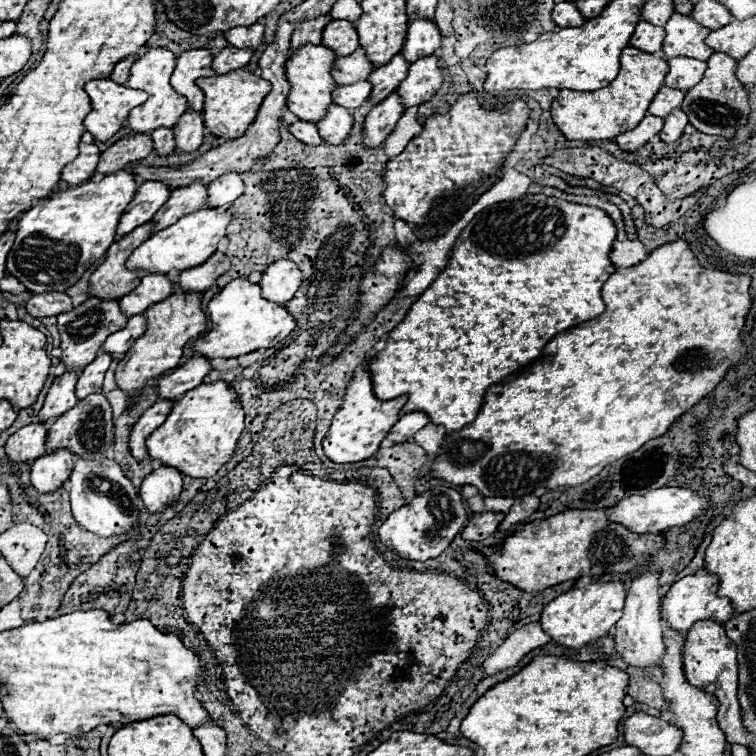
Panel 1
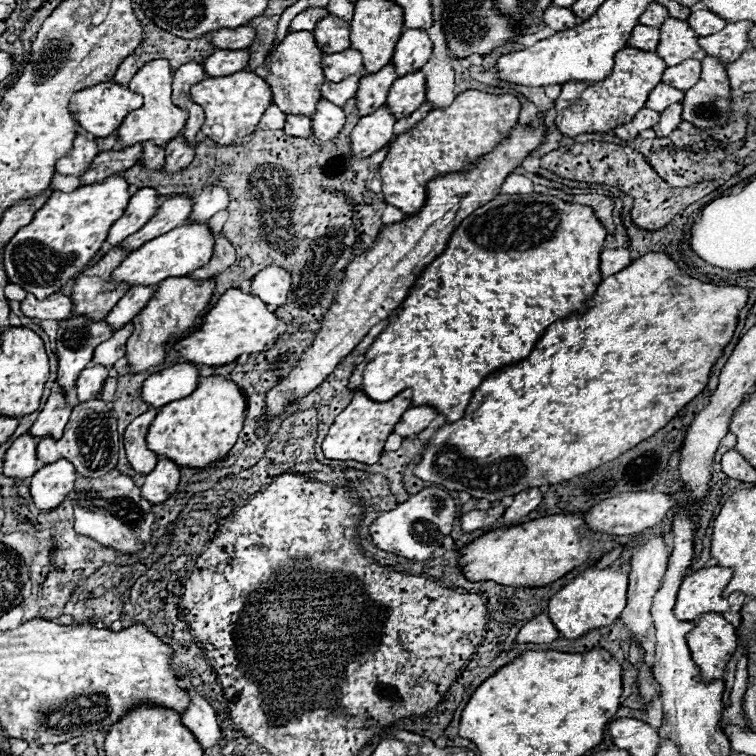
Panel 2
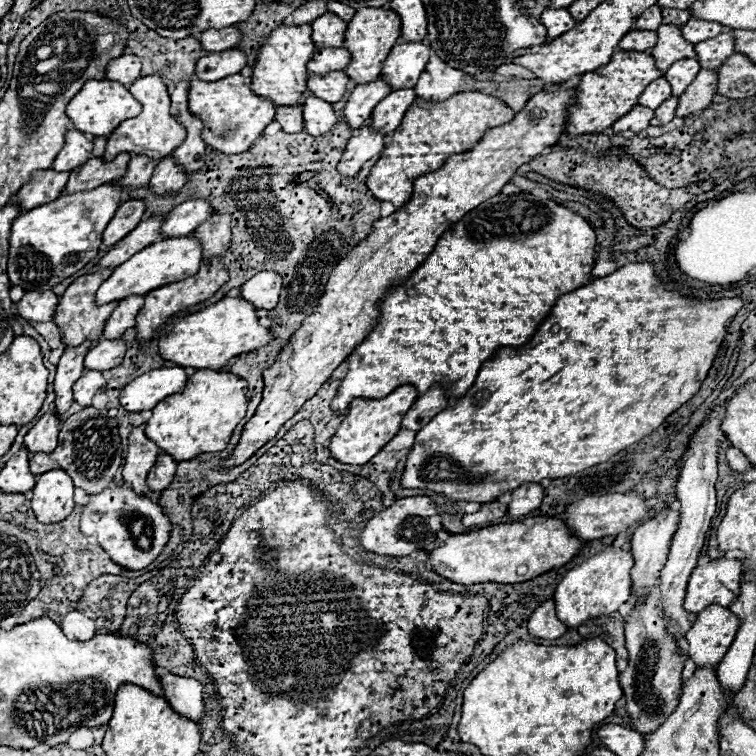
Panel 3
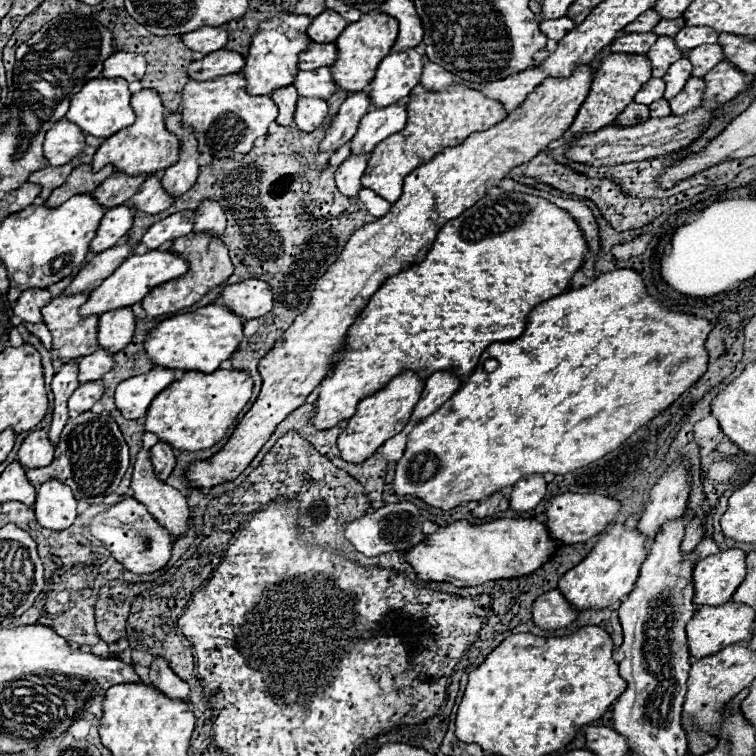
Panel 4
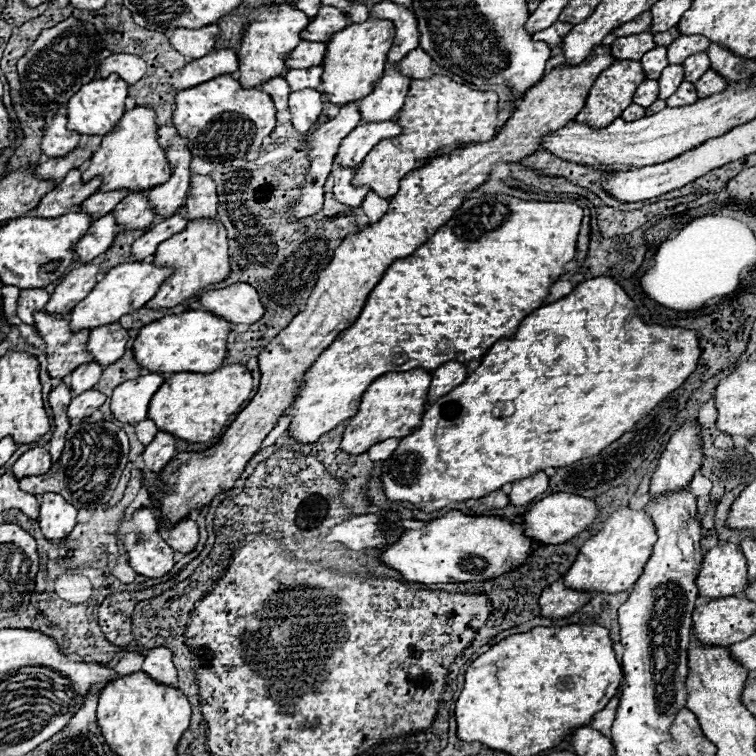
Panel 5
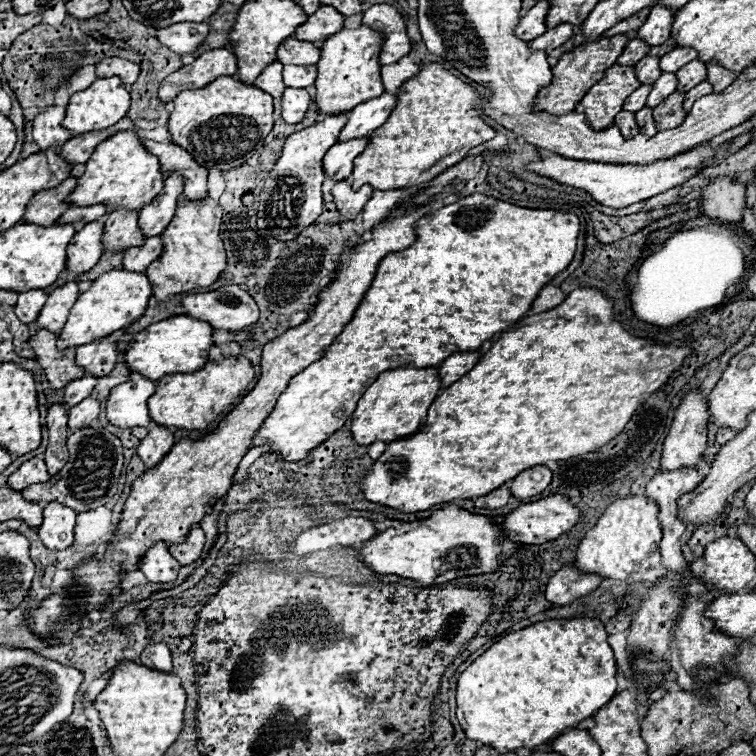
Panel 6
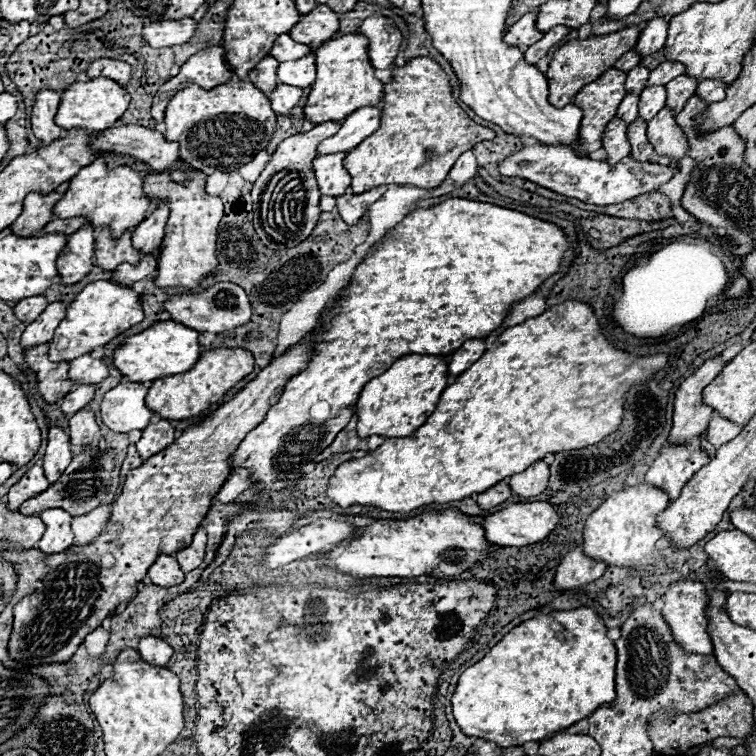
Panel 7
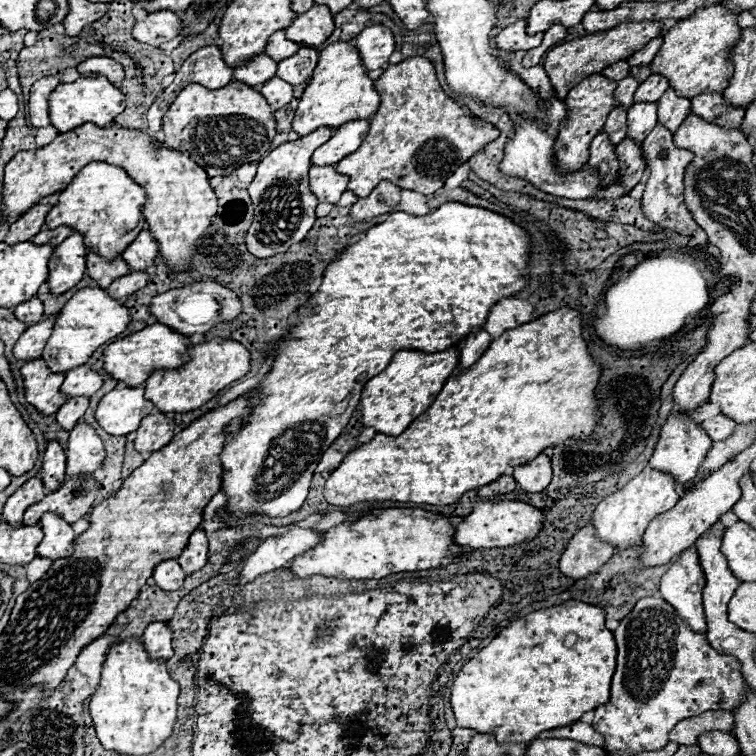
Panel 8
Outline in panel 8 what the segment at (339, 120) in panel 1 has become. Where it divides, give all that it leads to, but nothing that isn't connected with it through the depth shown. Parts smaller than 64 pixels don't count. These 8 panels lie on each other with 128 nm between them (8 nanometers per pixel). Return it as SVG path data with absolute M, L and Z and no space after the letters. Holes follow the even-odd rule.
M278 76L266 80L260 92L262 92L262 96L266 98L266 102L268 102L274 110L286 106L286 104L292 100L292 86L286 84L284 80L278 80Z

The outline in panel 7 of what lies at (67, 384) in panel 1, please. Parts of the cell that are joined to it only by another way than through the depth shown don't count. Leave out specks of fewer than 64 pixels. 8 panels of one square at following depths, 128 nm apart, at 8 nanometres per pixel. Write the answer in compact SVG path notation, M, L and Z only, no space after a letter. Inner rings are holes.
M34 464L22 478L18 484L14 484L8 492L8 508L12 512L18 512L20 504L38 496L42 490L46 490L50 486L50 482L44 478L44 470L40 464Z

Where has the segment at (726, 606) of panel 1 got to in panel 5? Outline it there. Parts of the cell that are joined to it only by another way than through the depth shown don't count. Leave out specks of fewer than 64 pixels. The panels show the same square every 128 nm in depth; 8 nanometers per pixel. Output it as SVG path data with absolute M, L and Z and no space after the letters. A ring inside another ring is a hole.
M718 544L708 550L696 578L700 596L726 598L748 588L746 556L738 544Z

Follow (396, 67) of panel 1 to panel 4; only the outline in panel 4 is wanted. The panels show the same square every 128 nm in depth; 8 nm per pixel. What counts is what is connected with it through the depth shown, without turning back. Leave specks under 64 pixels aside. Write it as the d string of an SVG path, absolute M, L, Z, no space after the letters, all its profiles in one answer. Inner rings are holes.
M366 90L352 94L344 100L344 104L340 106L340 112L332 120L330 128L326 130L326 136L320 142L320 152L316 156L316 164L320 168L326 168L330 156L354 136L358 122L362 116L366 116L368 108L370 108L370 98Z

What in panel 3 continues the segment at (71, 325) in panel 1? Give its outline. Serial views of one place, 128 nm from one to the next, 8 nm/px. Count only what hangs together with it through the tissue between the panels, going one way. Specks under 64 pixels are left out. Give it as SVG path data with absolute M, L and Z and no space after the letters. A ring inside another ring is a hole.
M92 342L66 348L58 362L58 370L54 378L54 392L56 392L54 406L56 406L60 420L64 420L68 414L68 408L72 404L72 386L78 380L78 376L82 376L84 372L84 356L90 348L92 348Z

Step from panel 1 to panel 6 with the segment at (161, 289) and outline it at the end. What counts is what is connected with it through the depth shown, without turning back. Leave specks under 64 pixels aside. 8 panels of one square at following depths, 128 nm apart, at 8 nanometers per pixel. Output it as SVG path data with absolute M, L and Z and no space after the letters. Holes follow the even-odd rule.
M110 338L96 340L92 344L84 344L76 348L76 366L80 366L86 374L106 376L116 364L116 344Z

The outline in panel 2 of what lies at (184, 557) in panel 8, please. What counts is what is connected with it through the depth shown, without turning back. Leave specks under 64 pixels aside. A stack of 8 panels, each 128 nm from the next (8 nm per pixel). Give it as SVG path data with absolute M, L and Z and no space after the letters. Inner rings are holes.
M148 410L146 414L134 418L124 432L124 448L126 448L128 462L132 470L142 476L150 474L158 462L158 456L146 444L148 426L154 420L154 416L156 416L156 410Z

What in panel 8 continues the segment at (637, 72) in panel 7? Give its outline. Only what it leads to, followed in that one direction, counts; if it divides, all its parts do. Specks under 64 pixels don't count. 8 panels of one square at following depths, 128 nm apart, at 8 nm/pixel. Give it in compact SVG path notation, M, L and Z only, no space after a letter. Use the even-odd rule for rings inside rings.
M626 76L624 80L618 82L616 90L614 90L614 104L622 106L624 110L628 110L634 104L634 92L638 88L638 82L630 76Z

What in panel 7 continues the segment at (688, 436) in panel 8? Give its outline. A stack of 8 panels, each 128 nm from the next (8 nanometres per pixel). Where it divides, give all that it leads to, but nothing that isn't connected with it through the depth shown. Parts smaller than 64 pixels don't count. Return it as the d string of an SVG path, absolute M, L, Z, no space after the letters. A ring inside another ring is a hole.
M664 444L654 464L646 472L646 482L668 492L676 500L684 484L708 462L706 450L694 450L690 444Z

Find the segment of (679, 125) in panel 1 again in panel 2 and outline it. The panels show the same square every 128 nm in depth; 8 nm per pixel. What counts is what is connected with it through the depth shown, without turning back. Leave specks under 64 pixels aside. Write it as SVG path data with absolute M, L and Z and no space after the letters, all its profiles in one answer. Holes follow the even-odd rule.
M670 104L670 108L666 108L664 112L660 112L660 122L654 124L654 132L656 136L668 136L670 132L676 130L676 126L682 122L680 118L680 112L682 112L682 104Z

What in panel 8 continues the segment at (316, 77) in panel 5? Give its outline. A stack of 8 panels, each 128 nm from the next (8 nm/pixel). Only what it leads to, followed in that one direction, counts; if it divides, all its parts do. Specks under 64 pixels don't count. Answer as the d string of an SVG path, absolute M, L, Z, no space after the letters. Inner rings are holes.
M302 46L294 56L278 62L276 76L280 76L284 82L292 86L308 82L312 78L316 62L318 62L318 52L314 48Z

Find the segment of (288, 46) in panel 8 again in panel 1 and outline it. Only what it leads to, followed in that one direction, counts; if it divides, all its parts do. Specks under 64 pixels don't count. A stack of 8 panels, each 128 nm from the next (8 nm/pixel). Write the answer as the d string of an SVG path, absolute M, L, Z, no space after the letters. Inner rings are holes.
M362 48L354 50L350 56L338 56L332 66L332 78L336 84L354 84L366 80L372 72L372 64L366 60L366 52Z

